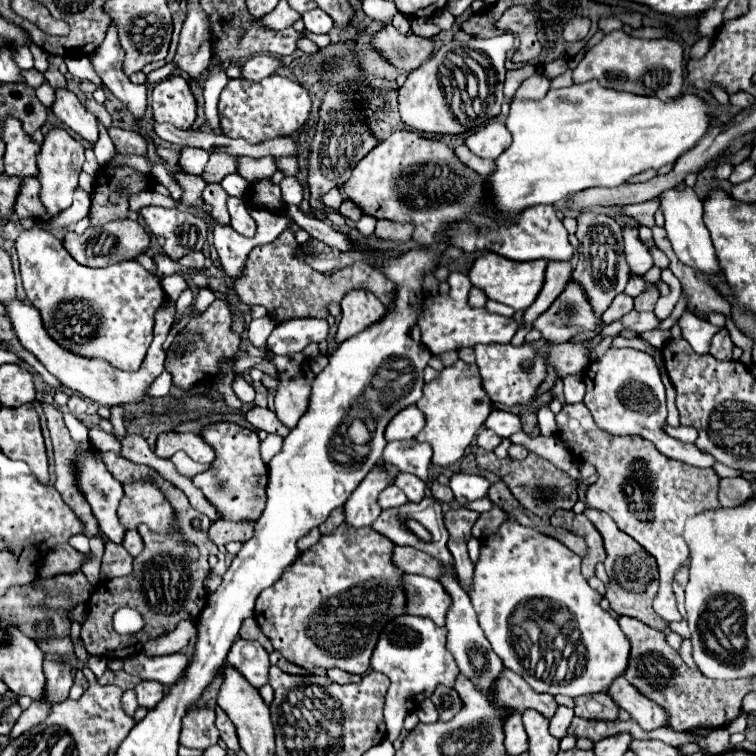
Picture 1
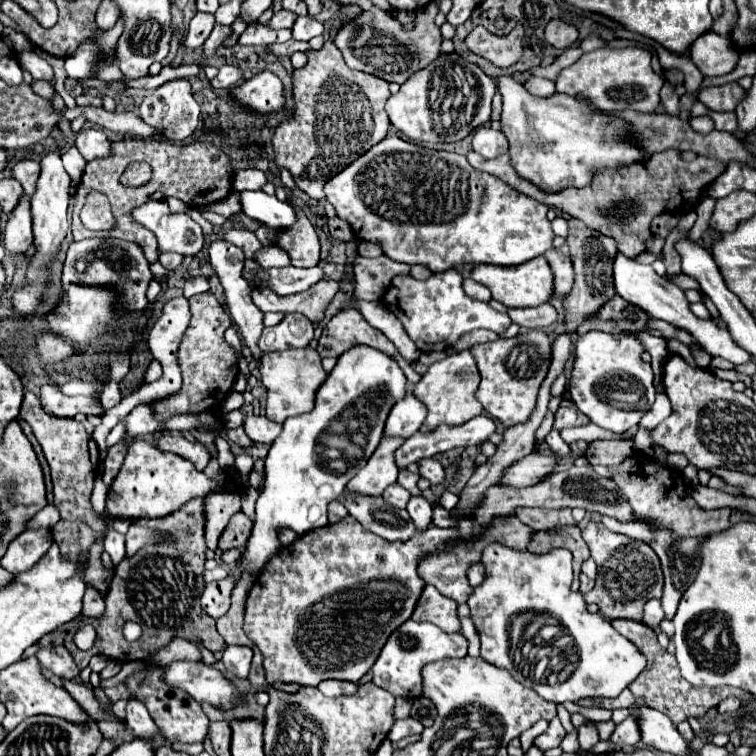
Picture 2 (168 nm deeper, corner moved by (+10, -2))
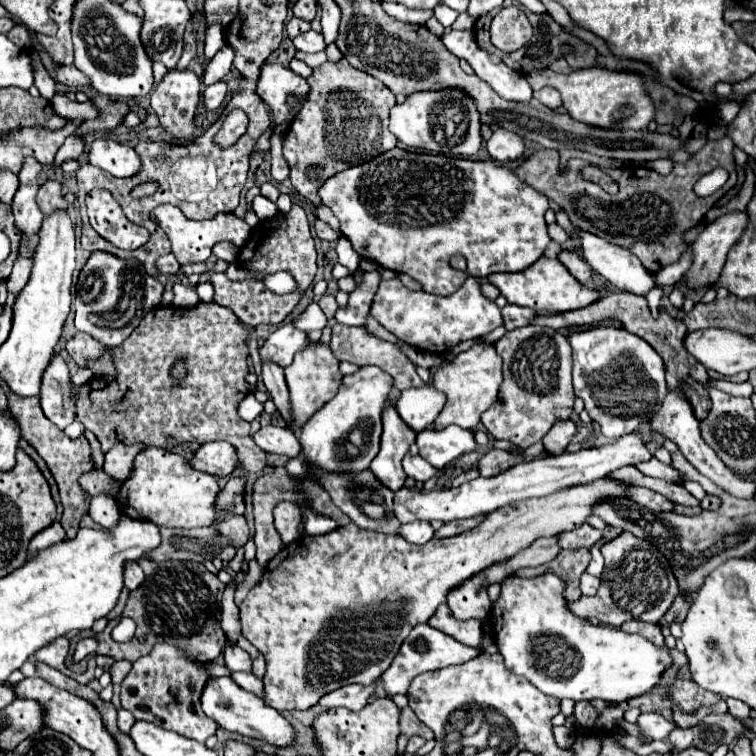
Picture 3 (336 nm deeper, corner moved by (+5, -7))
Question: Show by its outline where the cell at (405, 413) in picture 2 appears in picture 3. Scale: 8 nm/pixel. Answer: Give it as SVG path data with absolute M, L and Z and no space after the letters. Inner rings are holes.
M425 385L421 389L405 389L401 391L395 409L399 417L415 431L423 431L433 425L435 417L445 405L445 395L435 391L431 385Z

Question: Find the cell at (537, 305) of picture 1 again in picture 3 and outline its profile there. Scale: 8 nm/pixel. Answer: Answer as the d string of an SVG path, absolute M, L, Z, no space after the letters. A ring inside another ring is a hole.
M563 249L557 259L567 267L567 271L569 271L579 283L587 285L587 283L591 281L591 267L587 267L587 263L585 263L575 251Z

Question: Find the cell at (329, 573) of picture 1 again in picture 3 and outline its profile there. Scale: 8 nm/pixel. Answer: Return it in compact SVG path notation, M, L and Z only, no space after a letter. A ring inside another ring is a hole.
M603 477L591 485L575 485L557 491L555 495L499 507L499 511L487 515L487 519L477 527L447 539L433 537L427 545L411 545L399 535L363 531L355 523L339 527L327 535L303 535L295 543L283 547L267 563L261 581L239 605L243 637L249 639L267 661L267 671L263 677L265 703L277 711L307 709L315 705L321 695L343 685L371 685L391 665L409 631L417 623L427 623L427 619L435 613L435 607L445 601L447 591L451 591L457 583L463 583L497 561L517 555L517 551L529 547L537 537L553 537L583 525L583 521L591 515L591 507L599 499L623 495L625 493L617 481Z

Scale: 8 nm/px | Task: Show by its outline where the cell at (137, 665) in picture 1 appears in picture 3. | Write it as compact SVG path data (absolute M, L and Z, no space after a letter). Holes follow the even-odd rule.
M211 677L207 681L207 685L201 691L201 707L205 711L205 715L209 715L211 719L215 719L223 729L233 731L233 733L241 733L247 737L257 737L257 739L265 739L271 745L287 745L293 739L293 729L291 725L279 715L279 711L275 711L273 707L269 707L263 699L259 699L257 695L241 689L235 681L231 681L229 677Z

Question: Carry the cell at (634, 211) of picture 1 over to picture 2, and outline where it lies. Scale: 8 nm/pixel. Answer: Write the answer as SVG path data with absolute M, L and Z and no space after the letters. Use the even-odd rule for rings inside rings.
M666 150L654 154L646 162L638 162L634 166L624 166L622 170L598 170L598 178L590 182L586 188L570 188L562 190L558 194L546 194L544 190L538 190L538 186L530 186L530 182L522 182L518 174L514 174L514 166L510 166L510 154L500 154L494 160L486 160L480 154L466 154L468 162L482 172L490 172L516 188L522 194L528 194L530 198L548 204L550 208L556 208L572 218L582 220L588 228L602 232L604 236L614 238L618 250L626 254L628 258L634 258L644 252L644 244L650 238L650 224L656 216L670 212L670 214L682 214L688 210L694 210L702 198L702 192L706 186L710 186L724 170L726 164L718 162L714 158L698 156L692 162L682 162L678 156L678 150Z

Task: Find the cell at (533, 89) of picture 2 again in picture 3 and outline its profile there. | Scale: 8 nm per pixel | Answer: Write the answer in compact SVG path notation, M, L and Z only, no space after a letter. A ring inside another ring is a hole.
M543 87L543 89L539 89L539 91L535 93L535 97L537 97L543 105L547 105L549 109L559 109L559 107L561 107L561 95L559 95L559 91L557 91L555 87Z

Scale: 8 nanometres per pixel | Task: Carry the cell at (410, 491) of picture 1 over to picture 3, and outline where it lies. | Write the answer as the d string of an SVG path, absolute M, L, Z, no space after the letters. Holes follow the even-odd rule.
M413 521L403 525L403 531L399 531L399 535L403 535L409 543L423 545L429 539L433 539L433 527L429 521Z

